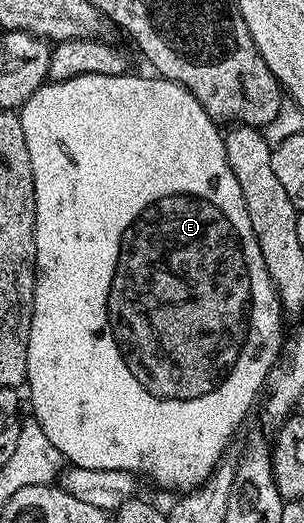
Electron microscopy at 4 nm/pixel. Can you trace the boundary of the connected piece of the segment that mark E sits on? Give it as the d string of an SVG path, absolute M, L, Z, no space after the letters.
M127 72L116 76L76 76L63 82L47 81L20 107L36 192L36 284L25 385L30 386L33 421L44 428L44 436L56 444L69 465L126 470L135 476L147 474L158 486L189 492L206 483L210 473L223 461L225 454L222 453L230 437L253 408L258 393L259 398L263 393L271 377L270 369L279 365L278 357L284 354L284 311L274 282L268 276L260 244L256 244L256 232L252 232L252 220L248 220L242 189L236 184L236 176L232 176L226 140L219 123L204 112L200 100L196 100L188 88L161 76L149 77L141 78Z

